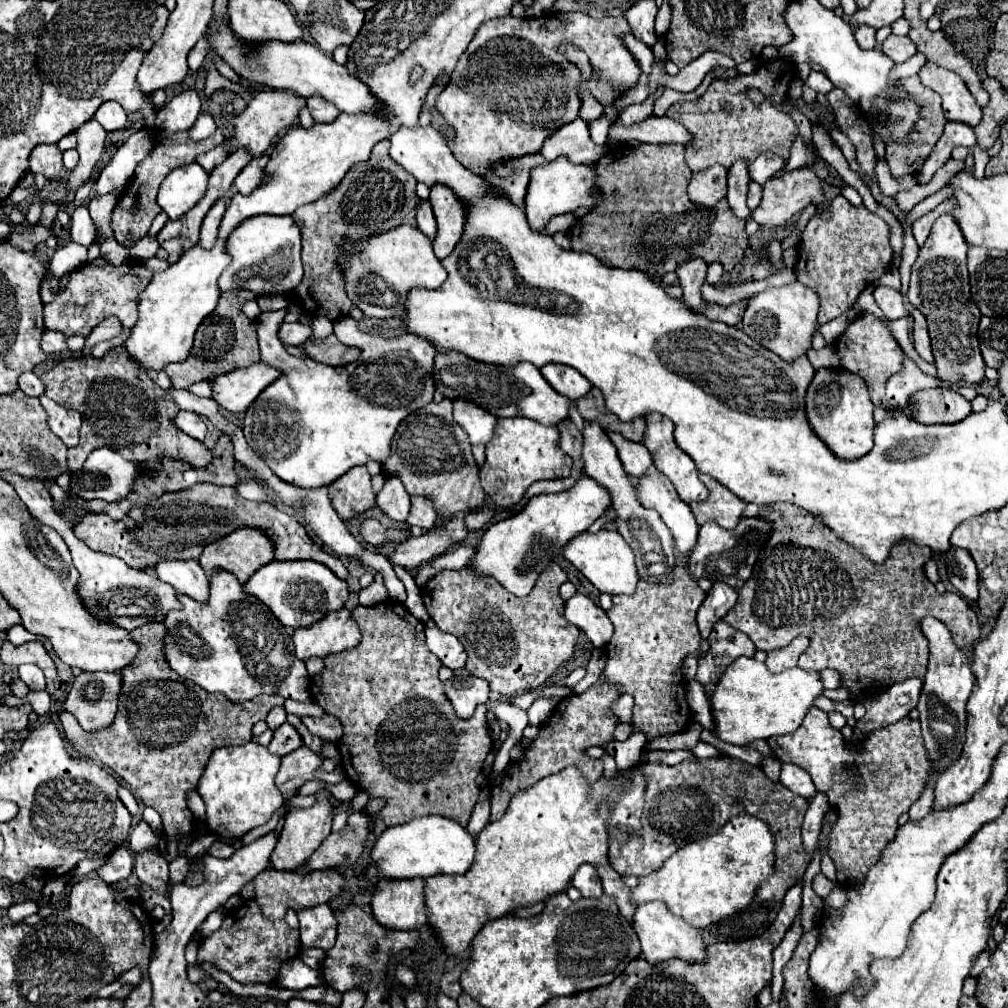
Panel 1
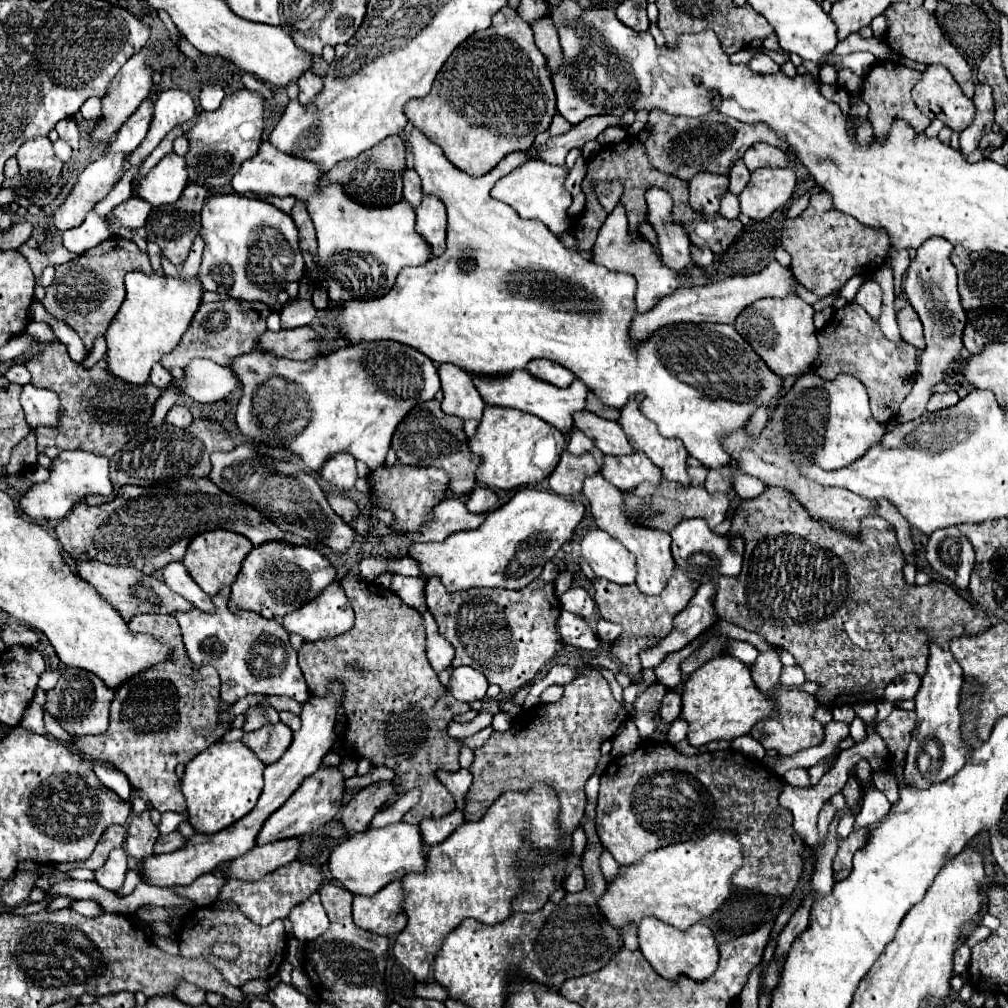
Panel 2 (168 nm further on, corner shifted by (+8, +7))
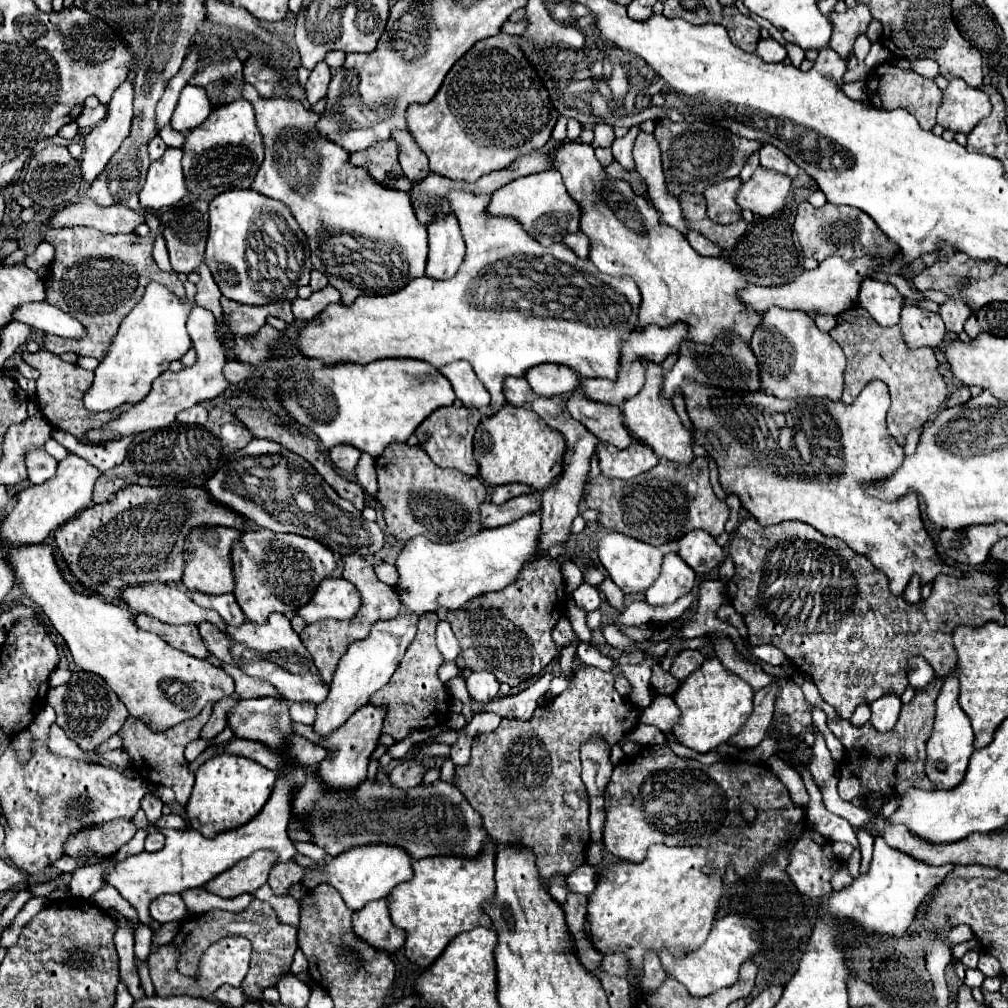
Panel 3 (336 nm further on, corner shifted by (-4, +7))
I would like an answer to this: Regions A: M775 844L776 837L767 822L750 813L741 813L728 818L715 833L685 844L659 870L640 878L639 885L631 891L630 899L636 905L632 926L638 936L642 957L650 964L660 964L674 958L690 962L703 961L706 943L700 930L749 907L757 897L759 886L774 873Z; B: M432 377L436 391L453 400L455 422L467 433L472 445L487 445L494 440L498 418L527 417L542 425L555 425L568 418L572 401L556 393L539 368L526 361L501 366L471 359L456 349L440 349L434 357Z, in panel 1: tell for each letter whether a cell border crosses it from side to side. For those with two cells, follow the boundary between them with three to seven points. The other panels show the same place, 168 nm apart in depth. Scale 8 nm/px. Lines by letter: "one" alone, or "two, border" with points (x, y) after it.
A: two, border (636, 906), (640, 902), (654, 899), (660, 900), (672, 912), (699, 930)
B: two, border (453, 400), (464, 399), (471, 401), (486, 409), (497, 418)

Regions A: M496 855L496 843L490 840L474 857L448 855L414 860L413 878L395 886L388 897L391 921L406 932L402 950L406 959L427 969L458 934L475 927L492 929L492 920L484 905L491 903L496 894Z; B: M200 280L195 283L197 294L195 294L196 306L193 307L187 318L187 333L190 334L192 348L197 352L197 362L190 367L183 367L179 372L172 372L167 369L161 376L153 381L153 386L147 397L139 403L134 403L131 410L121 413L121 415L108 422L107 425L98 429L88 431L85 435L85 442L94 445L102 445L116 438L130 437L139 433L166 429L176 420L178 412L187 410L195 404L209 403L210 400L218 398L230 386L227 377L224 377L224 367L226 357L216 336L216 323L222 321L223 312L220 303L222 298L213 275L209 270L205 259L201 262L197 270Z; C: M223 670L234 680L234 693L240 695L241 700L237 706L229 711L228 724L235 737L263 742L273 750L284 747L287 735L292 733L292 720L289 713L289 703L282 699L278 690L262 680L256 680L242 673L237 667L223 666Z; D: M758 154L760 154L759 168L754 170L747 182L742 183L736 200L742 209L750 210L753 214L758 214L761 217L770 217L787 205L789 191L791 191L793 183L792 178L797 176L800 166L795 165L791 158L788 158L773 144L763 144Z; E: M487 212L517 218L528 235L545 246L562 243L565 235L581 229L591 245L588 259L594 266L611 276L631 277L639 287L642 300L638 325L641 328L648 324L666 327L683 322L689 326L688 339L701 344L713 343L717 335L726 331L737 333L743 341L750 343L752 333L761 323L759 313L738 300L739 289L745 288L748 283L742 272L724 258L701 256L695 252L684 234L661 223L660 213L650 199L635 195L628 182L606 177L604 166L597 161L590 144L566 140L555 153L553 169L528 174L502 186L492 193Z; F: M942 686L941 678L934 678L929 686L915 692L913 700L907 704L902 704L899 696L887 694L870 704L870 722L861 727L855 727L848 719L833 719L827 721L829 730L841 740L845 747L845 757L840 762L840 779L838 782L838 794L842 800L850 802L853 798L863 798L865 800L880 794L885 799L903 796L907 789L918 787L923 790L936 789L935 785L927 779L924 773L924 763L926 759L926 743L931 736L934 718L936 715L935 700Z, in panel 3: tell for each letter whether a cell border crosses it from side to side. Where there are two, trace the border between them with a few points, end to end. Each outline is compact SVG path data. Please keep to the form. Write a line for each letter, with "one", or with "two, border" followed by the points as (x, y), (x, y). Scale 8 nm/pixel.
A: one
B: two, border (196, 306), (206, 307), (217, 321)
C: two, border (241, 699), (264, 696), (275, 696), (281, 699)
D: two, border (760, 165), (784, 173), (791, 179)
E: two, border (553, 169), (560, 173), (568, 193), (580, 207), (580, 228)
F: two, border (902, 704), (895, 724), (889, 732), (882, 733), (878, 731), (870, 722)

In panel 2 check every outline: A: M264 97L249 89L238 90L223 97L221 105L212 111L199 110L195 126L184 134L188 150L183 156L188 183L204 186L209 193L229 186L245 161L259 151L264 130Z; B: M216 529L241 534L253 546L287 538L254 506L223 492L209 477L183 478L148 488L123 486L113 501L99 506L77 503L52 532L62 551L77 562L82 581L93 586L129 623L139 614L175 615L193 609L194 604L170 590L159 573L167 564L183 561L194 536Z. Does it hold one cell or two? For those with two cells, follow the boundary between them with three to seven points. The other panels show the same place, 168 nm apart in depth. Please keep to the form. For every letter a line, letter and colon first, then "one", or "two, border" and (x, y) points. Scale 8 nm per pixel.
A: one
B: two, border (77, 562), (89, 560), (108, 565), (130, 565), (145, 574), (158, 574)

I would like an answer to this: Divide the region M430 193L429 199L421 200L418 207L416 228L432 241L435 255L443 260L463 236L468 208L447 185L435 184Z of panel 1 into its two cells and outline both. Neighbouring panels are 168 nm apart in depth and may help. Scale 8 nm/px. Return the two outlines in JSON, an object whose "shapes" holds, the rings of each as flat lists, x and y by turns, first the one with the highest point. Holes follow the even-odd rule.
{"shapes":[[[435,184,430,193,428,201,437,221,437,235,432,247,437,258,443,260,453,252,463,236,468,208,447,185]],[[421,200,421,204,418,207,418,213,416,213,416,220,416,228,418,228,418,231,428,237,428,240,433,242,437,235,437,221,435,220,432,205,430,205,428,200]]]}

